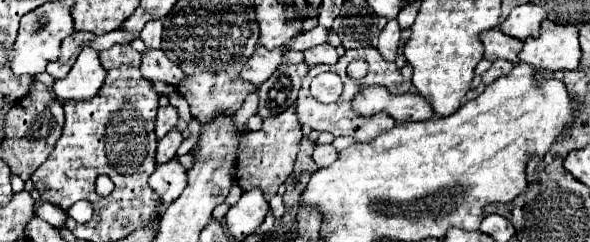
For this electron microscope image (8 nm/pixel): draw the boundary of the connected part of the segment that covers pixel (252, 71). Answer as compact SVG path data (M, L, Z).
M257 46L253 56L243 66L241 78L251 82L251 84L255 84L255 86L261 86L275 72L275 68L281 64L281 58L283 58L283 50L281 48L267 50L263 46Z

